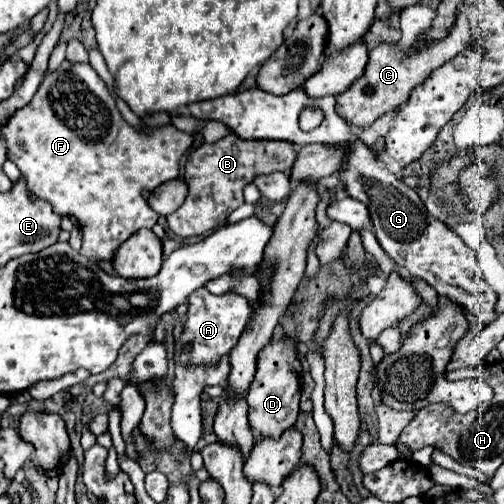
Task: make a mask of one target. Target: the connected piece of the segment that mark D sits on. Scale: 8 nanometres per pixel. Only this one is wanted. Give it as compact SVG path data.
M293 340L279 342L279 352L269 352L269 346L263 348L257 360L255 378L247 390L249 404L249 426L261 438L279 438L285 430L293 428L299 414L299 372L301 364L293 350Z

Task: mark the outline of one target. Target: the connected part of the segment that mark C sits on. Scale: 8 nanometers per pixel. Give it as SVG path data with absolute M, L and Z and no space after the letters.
M459 12L449 34L439 42L431 42L427 48L421 48L419 52L411 52L411 50L393 52L393 44L379 44L377 48L369 52L365 74L359 80L355 80L349 86L349 90L337 96L337 112L359 128L371 126L387 110L393 110L405 104L411 90L419 86L435 68L449 62L453 56L465 52L465 48L469 46L469 40L471 40L469 18L463 12Z

